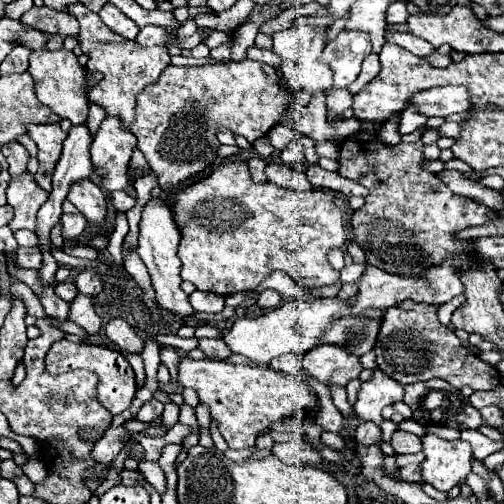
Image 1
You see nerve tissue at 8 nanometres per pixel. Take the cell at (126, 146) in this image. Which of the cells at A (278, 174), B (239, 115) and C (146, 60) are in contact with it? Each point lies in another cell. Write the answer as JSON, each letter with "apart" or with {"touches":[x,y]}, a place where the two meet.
{"A":"apart","B":{"touches":[134,135]},"C":{"touches":[120,119]}}

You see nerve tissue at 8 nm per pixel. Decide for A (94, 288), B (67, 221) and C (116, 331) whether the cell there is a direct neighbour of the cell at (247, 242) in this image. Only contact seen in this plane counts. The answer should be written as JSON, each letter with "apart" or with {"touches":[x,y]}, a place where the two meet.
{"A":"apart","B":"apart","C":"apart"}

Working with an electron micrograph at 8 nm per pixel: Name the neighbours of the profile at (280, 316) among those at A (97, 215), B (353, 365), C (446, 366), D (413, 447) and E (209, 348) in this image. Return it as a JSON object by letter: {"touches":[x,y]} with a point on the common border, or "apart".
{"A":"apart","B":{"touches":[333,345]},"C":{"touches":[379,330]},"D":"apart","E":{"touches":[227,345]}}

